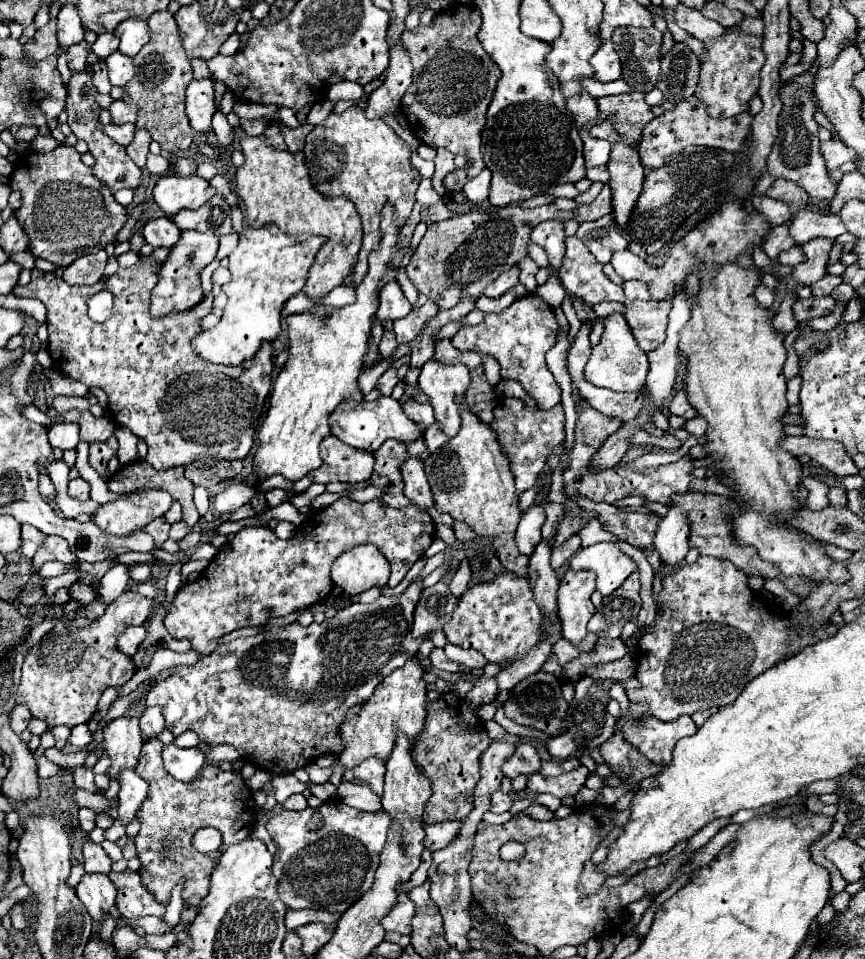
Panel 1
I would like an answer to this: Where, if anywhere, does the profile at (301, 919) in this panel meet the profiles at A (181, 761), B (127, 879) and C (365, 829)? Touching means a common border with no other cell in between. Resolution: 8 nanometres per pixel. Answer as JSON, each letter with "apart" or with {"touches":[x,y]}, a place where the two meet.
{"A":"apart","B":"apart","C":{"touches":[314,908]}}

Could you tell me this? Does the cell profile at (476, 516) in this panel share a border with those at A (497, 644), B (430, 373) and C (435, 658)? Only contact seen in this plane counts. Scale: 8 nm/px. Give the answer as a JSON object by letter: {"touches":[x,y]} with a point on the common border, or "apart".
{"A":{"touches":[515,573]},"B":{"touches":[460,421]},"C":"apart"}

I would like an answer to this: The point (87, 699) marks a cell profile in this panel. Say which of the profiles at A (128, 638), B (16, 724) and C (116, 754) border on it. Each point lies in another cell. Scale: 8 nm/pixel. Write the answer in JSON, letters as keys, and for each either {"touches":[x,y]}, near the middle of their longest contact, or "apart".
{"A":{"touches":[120,634]},"B":{"touches":[27,708]},"C":"apart"}

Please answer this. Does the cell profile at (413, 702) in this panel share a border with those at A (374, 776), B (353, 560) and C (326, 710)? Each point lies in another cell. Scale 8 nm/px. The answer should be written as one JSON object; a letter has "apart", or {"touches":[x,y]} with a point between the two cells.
{"A":{"touches":[365,759]},"B":"apart","C":{"touches":[387,675]}}

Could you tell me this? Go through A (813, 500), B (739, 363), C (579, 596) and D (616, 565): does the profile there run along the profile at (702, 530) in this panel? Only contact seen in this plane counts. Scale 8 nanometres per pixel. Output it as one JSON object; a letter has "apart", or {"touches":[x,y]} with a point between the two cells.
{"A":"apart","B":{"touches":[759,555]},"C":"apart","D":"apart"}

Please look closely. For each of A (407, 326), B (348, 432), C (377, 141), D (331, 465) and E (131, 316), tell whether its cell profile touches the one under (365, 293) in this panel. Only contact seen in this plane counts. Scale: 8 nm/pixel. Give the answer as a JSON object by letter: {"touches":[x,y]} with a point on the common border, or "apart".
{"A":"apart","B":{"touches":[336,408]},"C":{"touches":[380,237]},"D":{"touches":[320,454]},"E":{"touches":[265,408]}}

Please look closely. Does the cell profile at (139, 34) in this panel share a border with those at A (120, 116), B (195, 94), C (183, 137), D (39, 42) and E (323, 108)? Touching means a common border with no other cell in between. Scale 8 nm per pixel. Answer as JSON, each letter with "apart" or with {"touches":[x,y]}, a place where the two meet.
{"A":"apart","B":"apart","C":{"touches":[147,41]},"D":"apart","E":"apart"}

